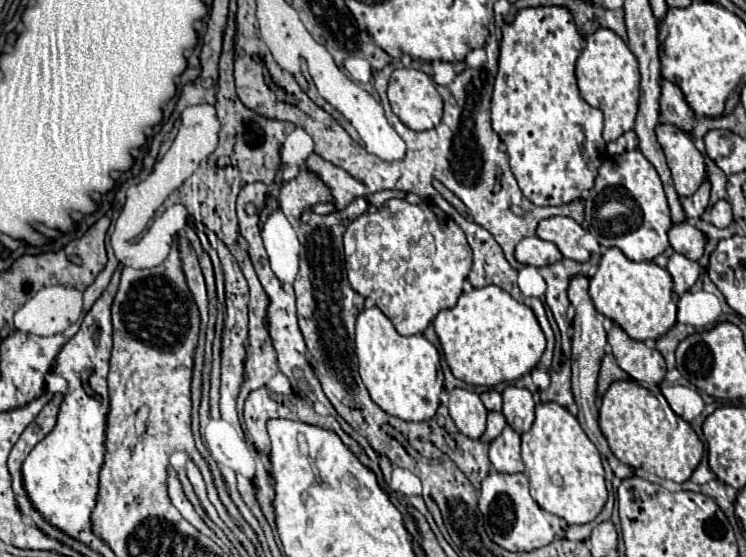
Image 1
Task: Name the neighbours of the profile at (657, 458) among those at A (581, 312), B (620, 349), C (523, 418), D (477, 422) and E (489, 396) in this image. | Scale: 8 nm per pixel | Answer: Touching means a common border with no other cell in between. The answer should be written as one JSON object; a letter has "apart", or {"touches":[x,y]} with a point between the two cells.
{"A":{"touches":[601,431]},"B":{"touches":[638,382]},"C":"apart","D":"apart","E":"apart"}

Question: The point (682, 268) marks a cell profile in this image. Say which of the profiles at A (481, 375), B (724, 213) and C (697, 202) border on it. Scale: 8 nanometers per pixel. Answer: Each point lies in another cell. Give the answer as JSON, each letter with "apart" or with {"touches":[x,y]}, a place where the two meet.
{"A":"apart","B":"apart","C":"apart"}

